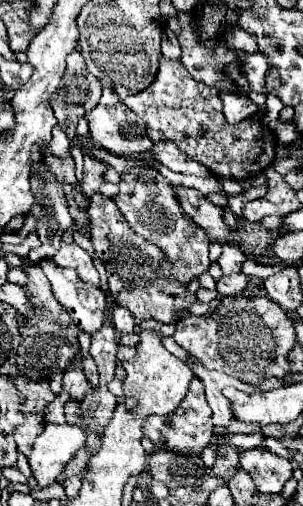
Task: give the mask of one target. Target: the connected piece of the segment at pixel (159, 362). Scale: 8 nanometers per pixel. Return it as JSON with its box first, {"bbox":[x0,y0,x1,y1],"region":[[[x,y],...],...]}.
{"bbox":[123,330,193,416],"region":[[[141,330],[141,342],[137,346],[137,354],[131,362],[123,364],[127,378],[123,380],[123,394],[133,398],[137,402],[135,408],[131,408],[131,412],[139,414],[139,416],[165,416],[171,414],[179,402],[185,398],[189,382],[193,380],[193,372],[191,368],[187,368],[185,362],[181,362],[179,358],[175,358],[171,352],[167,352],[161,346],[161,334],[159,332],[149,332],[149,330]]]}

